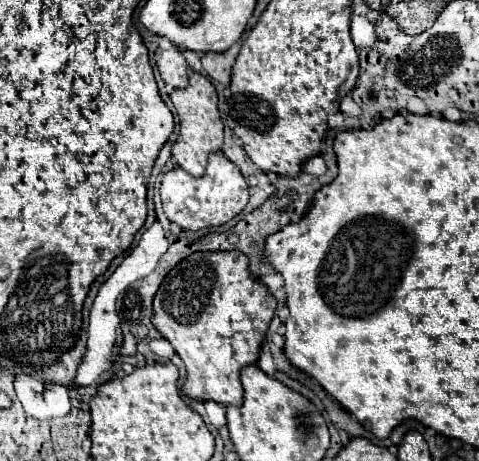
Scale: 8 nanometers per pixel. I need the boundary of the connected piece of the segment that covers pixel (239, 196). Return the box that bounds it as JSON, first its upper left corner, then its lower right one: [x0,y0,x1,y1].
[160,153,250,231]

